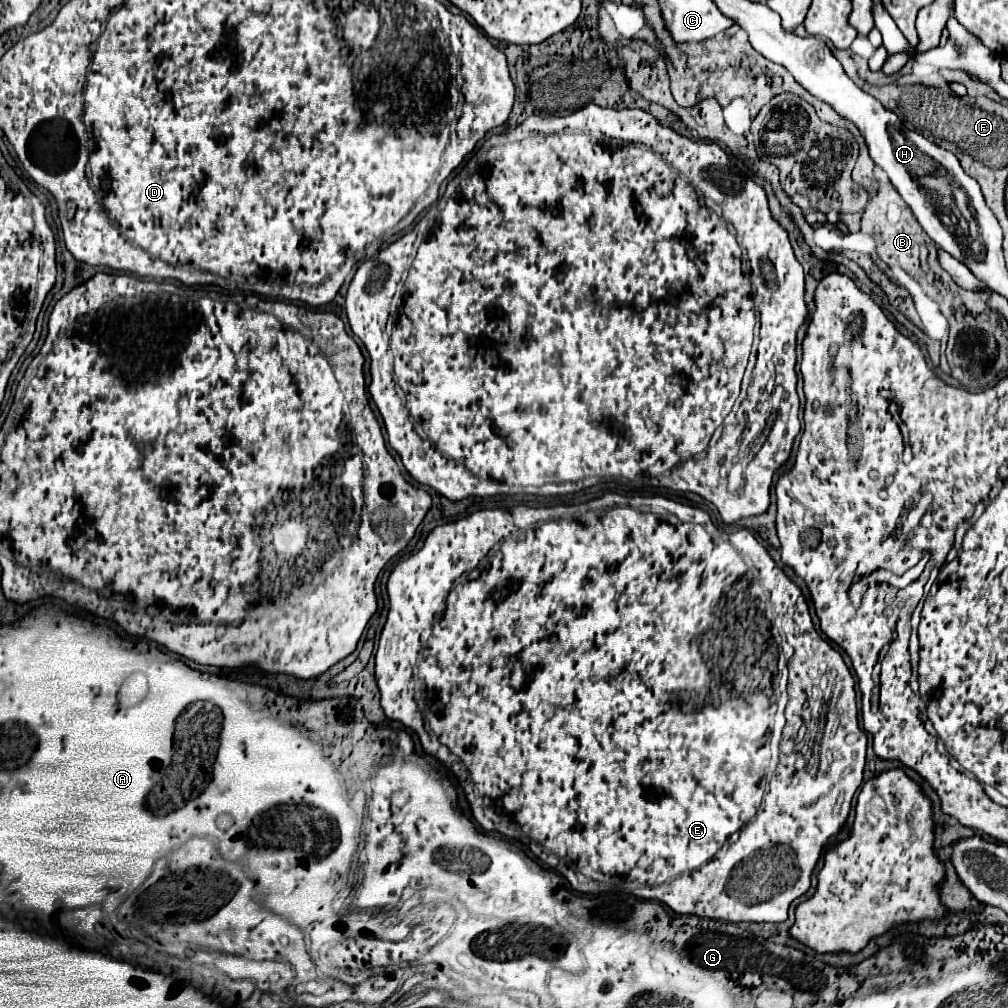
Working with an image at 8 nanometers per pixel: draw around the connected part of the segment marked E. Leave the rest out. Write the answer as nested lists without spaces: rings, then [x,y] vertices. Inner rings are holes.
[[[609,493],[609,495],[605,495],[605,497],[599,497],[599,498],[593,498],[593,499],[591,499],[591,500],[590,500],[590,501],[588,501],[588,502],[586,502],[586,503],[585,503],[585,505],[569,505],[569,507],[565,507],[565,504],[558,504],[558,505],[552,505],[552,506],[539,506],[539,507],[537,507],[537,509],[535,509],[535,507],[530,507],[530,506],[527,506],[527,505],[517,505],[517,507],[511,507],[511,509],[485,509],[485,511],[475,511],[475,513],[471,513],[471,515],[467,515],[467,517],[463,517],[463,519],[457,519],[457,521],[453,521],[453,523],[445,523],[445,525],[439,525],[439,527],[435,527],[435,529],[433,529],[433,531],[431,531],[431,533],[429,533],[429,535],[427,535],[427,539],[425,539],[425,545],[423,545],[423,547],[421,547],[421,551],[419,551],[419,553],[415,553],[415,555],[411,555],[411,557],[409,557],[409,559],[405,559],[405,561],[401,561],[401,563],[399,563],[399,565],[397,565],[397,567],[395,567],[395,569],[393,569],[393,571],[391,571],[391,575],[389,575],[389,581],[387,581],[387,595],[389,595],[389,613],[387,613],[387,621],[385,621],[385,627],[383,627],[383,631],[381,631],[381,637],[379,637],[379,649],[377,649],[377,655],[375,655],[375,681],[377,681],[377,687],[379,687],[379,693],[381,693],[381,709],[383,709],[383,711],[385,711],[385,715],[387,715],[387,719],[393,719],[393,721],[399,721],[399,723],[403,723],[403,725],[405,725],[405,727],[409,727],[409,729],[413,729],[413,731],[415,731],[415,733],[417,733],[417,735],[419,735],[419,741],[421,741],[421,745],[423,745],[423,747],[425,747],[425,751],[427,751],[427,753],[433,753],[433,757],[437,757],[437,759],[439,759],[439,761],[441,761],[441,763],[443,763],[443,765],[445,765],[445,767],[447,767],[447,769],[449,769],[449,771],[451,771],[451,773],[453,773],[453,775],[455,775],[455,779],[457,779],[457,783],[459,783],[459,785],[461,785],[461,789],[463,789],[463,793],[465,793],[465,789],[469,789],[469,787],[471,787],[471,781],[473,781],[473,783],[475,783],[475,789],[477,789],[477,793],[479,793],[479,799],[481,799],[481,803],[483,803],[483,805],[479,805],[479,807],[473,807],[473,793],[465,793],[465,799],[467,799],[467,801],[469,801],[469,807],[471,807],[471,813],[473,813],[473,817],[475,817],[475,821],[477,821],[477,823],[479,823],[479,825],[481,825],[481,829],[483,829],[483,831],[497,831],[497,833],[501,833],[501,835],[505,835],[505,837],[509,837],[509,839],[515,839],[515,841],[521,841],[521,843],[525,843],[525,845],[529,845],[529,837],[531,837],[531,853],[533,853],[533,855],[535,855],[535,857],[537,857],[537,859],[539,859],[539,861],[543,861],[543,863],[545,863],[545,865],[549,865],[549,867],[553,867],[553,869],[559,869],[559,873],[561,873],[561,875],[563,875],[563,877],[565,877],[565,879],[567,879],[567,881],[569,881],[569,883],[571,883],[571,887],[573,887],[573,889],[575,889],[575,891],[583,891],[583,893],[587,893],[587,891],[589,891],[589,887],[597,887],[597,889],[601,889],[601,891],[607,891],[607,889],[613,889],[613,887],[619,887],[619,885],[625,885],[625,883],[639,883],[639,885],[643,885],[643,887],[645,887],[645,889],[644,889],[644,890],[643,890],[643,891],[640,891],[640,890],[639,890],[639,891],[635,891],[635,895],[637,895],[637,897],[641,897],[641,899],[657,899],[657,901],[661,901],[661,903],[665,903],[665,905],[667,905],[667,907],[671,907],[671,909],[673,909],[673,911],[675,911],[675,913],[681,913],[681,915],[699,915],[699,917],[709,917],[709,919],[719,919],[719,921],[731,921],[731,923],[739,923],[739,921],[749,921],[749,923],[761,923],[761,921],[769,921],[769,923],[779,923],[779,921],[785,921],[785,919],[787,919],[787,909],[789,909],[789,905],[791,905],[791,903],[793,903],[793,901],[795,901],[795,899],[797,899],[797,897],[801,897],[801,895],[803,895],[803,893],[807,893],[807,889],[809,889],[809,887],[811,887],[811,873],[813,873],[813,867],[815,867],[815,863],[817,863],[817,859],[819,859],[819,855],[821,855],[821,851],[823,851],[823,847],[825,847],[825,843],[827,843],[827,841],[829,841],[829,839],[831,839],[831,835],[835,835],[835,833],[837,833],[837,831],[839,831],[839,829],[841,829],[841,827],[843,827],[843,823],[845,823],[845,819],[847,819],[847,815],[849,815],[849,807],[851,807],[851,799],[853,799],[853,795],[855,795],[855,791],[857,791],[857,789],[859,789],[859,785],[861,785],[861,781],[863,781],[863,767],[865,767],[865,749],[867,749],[867,735],[865,735],[865,731],[863,731],[863,729],[861,729],[861,727],[859,727],[859,721],[857,721],[857,701],[855,701],[855,691],[853,691],[853,677],[851,677],[851,673],[849,673],[849,669],[847,669],[847,665],[845,665],[845,663],[843,663],[843,659],[841,659],[841,655],[839,655],[839,653],[837,653],[837,651],[835,651],[835,649],[833,649],[833,647],[831,647],[831,645],[829,645],[829,643],[827,643],[827,641],[825,641],[825,639],[821,639],[821,637],[819,637],[819,635],[817,635],[817,631],[815,631],[815,629],[813,629],[813,623],[811,623],[811,615],[809,615],[809,605],[807,605],[807,601],[805,601],[805,597],[803,597],[803,593],[801,593],[801,589],[799,589],[799,587],[797,587],[797,585],[795,585],[795,583],[793,583],[793,581],[791,581],[791,579],[789,579],[789,577],[787,577],[787,575],[785,575],[785,573],[783,573],[783,569],[781,569],[781,567],[777,567],[777,565],[775,565],[775,561],[773,561],[773,559],[771,559],[771,555],[769,555],[769,553],[767,553],[767,549],[765,549],[765,547],[763,547],[763,545],[761,545],[761,543],[759,543],[759,541],[757,541],[757,539],[755,539],[755,537],[753,537],[753,535],[751,535],[751,533],[749,533],[749,531],[747,531],[747,529],[741,529],[741,531],[737,531],[737,533],[729,533],[729,535],[727,535],[727,533],[723,533],[723,531],[722,531],[722,530],[721,530],[721,531],[720,531],[720,529],[719,529],[719,528],[718,528],[718,527],[717,527],[717,526],[716,526],[716,525],[715,525],[715,524],[714,524],[714,523],[713,523],[713,522],[712,522],[712,520],[711,520],[711,518],[710,518],[710,516],[709,516],[709,514],[708,514],[708,513],[707,513],[707,512],[706,512],[706,511],[704,511],[704,510],[702,510],[702,509],[700,509],[700,508],[698,508],[698,507],[694,507],[694,506],[690,506],[690,505],[687,505],[687,504],[680,504],[680,503],[678,503],[678,502],[675,502],[675,501],[672,501],[672,500],[668,500],[668,499],[665,499],[665,498],[663,498],[663,497],[660,497],[660,496],[654,496],[654,497],[653,497],[653,503],[652,503],[652,505],[651,505],[651,506],[650,506],[650,511],[649,511],[649,509],[639,509],[639,507],[637,507],[637,505],[631,505],[631,503],[619,503],[619,501],[617,501],[617,497],[615,497],[615,495],[611,495],[611,493]],[[773,607],[775,607],[775,609],[777,609],[777,615],[779,615],[779,617],[781,617],[781,621],[783,621],[783,631],[785,631],[785,637],[787,637],[787,641],[789,641],[789,645],[793,645],[793,647],[795,647],[795,655],[793,655],[793,656],[792,656],[792,657],[791,657],[791,658],[790,658],[790,660],[789,660],[789,662],[788,662],[788,671],[789,671],[789,675],[788,675],[788,689],[787,689],[787,690],[788,690],[788,696],[789,696],[789,701],[788,701],[788,704],[787,704],[787,707],[786,707],[786,709],[785,709],[785,718],[786,718],[786,724],[785,724],[785,727],[784,727],[784,729],[783,729],[783,730],[780,730],[780,729],[778,729],[778,728],[777,728],[777,725],[776,725],[776,722],[775,722],[775,727],[773,727],[773,733],[771,733],[771,723],[773,723],[773,721],[775,721],[775,716],[776,716],[776,713],[777,713],[777,710],[778,710],[778,699],[777,699],[777,697],[778,697],[778,692],[779,692],[779,693],[781,693],[781,692],[780,692],[780,690],[777,690],[777,689],[779,689],[779,669],[777,669],[777,663],[779,663],[779,653],[781,653],[781,647],[779,647],[779,641],[781,641],[781,639],[783,639],[783,633],[781,633],[781,621],[777,621],[777,615],[775,615],[775,611],[773,611]],[[425,625],[427,625],[427,629],[429,629],[429,635],[427,635],[427,639],[425,639],[425,641],[421,641],[421,649],[419,649],[419,657],[423,657],[423,659],[421,659],[421,661],[419,661],[419,667],[417,667],[417,665],[415,665],[415,663],[417,663],[417,633],[421,633],[421,629],[423,629],[423,627],[425,627]],[[429,637],[431,637],[431,649],[429,649],[429,647],[425,647],[425,643],[427,643],[427,641],[429,641]],[[413,679],[415,679],[415,683],[419,683],[419,703],[417,703],[417,701],[415,701],[415,693],[417,693],[417,689],[415,689],[415,687],[417,687],[417,685],[415,685],[415,683],[413,683]],[[804,705],[809,705],[809,707],[805,707],[805,709],[809,709],[809,711],[807,711],[807,713],[809,713],[809,715],[807,715],[807,719],[805,719],[805,717],[802,717],[802,711],[803,711],[803,710],[804,710]],[[741,717],[745,717],[745,721],[749,721],[749,725],[745,725],[745,737],[741,737]],[[425,723],[427,723],[427,725],[429,725],[429,729],[431,729],[431,731],[433,731],[433,733],[435,733],[435,735],[437,735],[437,737],[429,737],[429,733],[425,733]],[[800,727],[801,727],[801,729],[805,729],[805,745],[793,745],[793,741],[795,741],[795,739],[796,739],[796,737],[797,737],[797,735],[803,735],[803,733],[798,733],[798,731],[799,731],[799,729],[800,729]],[[784,743],[785,743],[785,745],[789,745],[789,747],[793,747],[793,751],[784,751],[784,750],[781,750],[781,748],[780,748],[780,744],[782,744],[782,745],[784,745]],[[776,751],[777,751],[777,752],[779,752],[779,762],[778,762],[778,764],[777,764],[777,769],[775,769],[775,773],[773,773],[773,781],[772,781],[772,779],[771,779],[771,780],[770,780],[770,781],[769,781],[769,782],[767,782],[767,781],[766,781],[766,780],[765,780],[765,776],[766,776],[766,775],[768,775],[768,771],[769,771],[769,765],[771,765],[771,760],[772,760],[772,758],[771,758],[771,757],[772,757],[772,756],[773,756],[773,754],[774,754],[774,753],[775,753],[775,752],[776,752]]]

